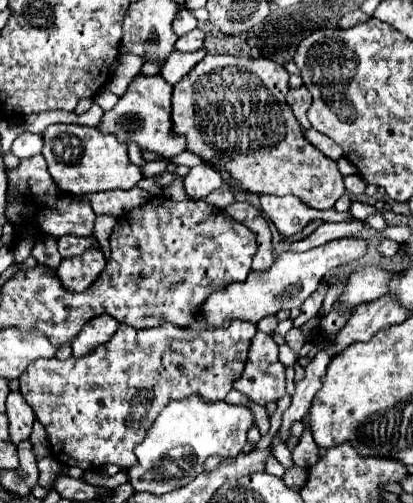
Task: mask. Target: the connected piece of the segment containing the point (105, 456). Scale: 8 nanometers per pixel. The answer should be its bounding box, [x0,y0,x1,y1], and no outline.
[18,319,256,471]

